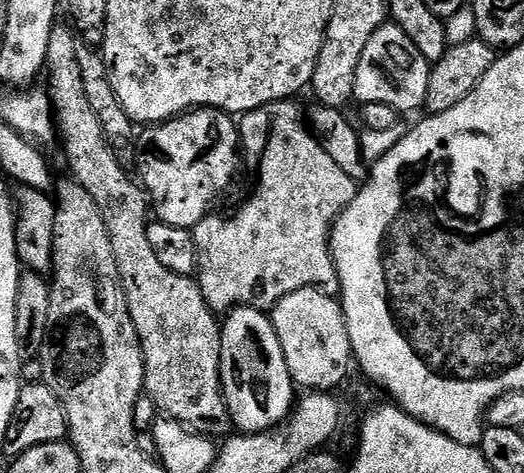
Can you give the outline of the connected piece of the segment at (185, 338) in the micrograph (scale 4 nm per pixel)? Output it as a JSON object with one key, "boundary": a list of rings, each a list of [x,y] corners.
{"boundary":[[[54,23],[51,42],[47,42],[45,68],[47,76],[49,72],[49,100],[53,103],[59,144],[65,147],[65,156],[73,171],[70,172],[72,179],[78,180],[87,194],[95,198],[95,206],[99,206],[99,214],[103,214],[103,226],[107,226],[107,238],[111,238],[131,322],[135,322],[143,350],[144,395],[153,399],[158,413],[178,420],[192,432],[210,438],[228,437],[231,432],[229,407],[221,389],[221,324],[207,306],[196,279],[175,274],[163,266],[155,250],[151,250],[151,242],[147,242],[147,226],[151,222],[147,193],[117,161],[101,116],[91,108],[84,89],[77,57],[78,37],[68,23],[61,23]]]}

